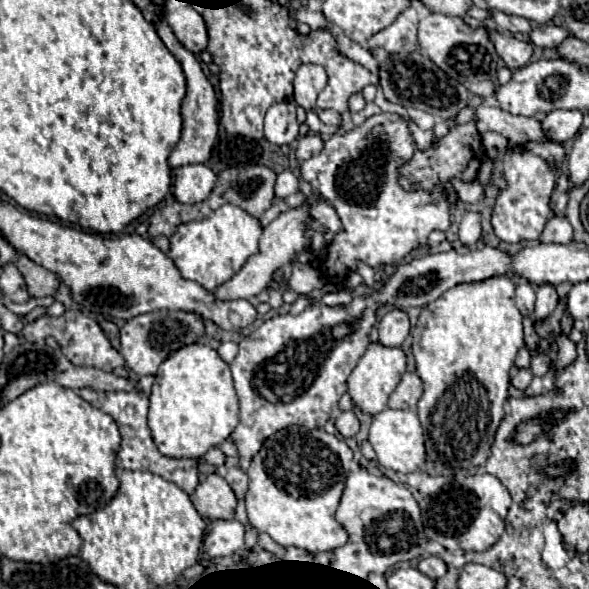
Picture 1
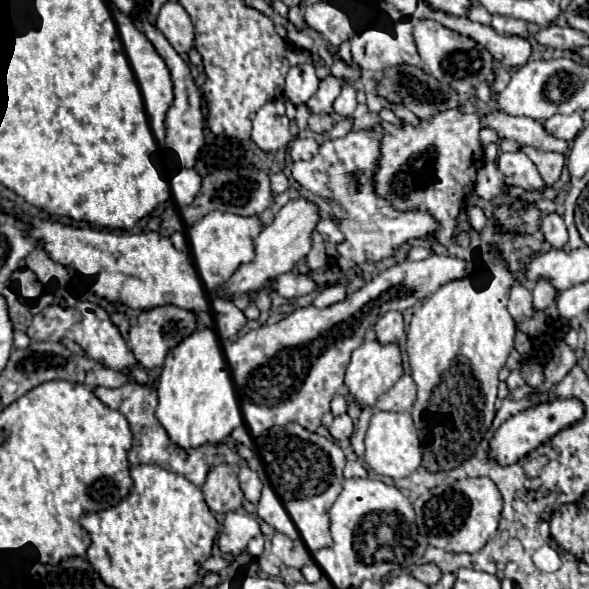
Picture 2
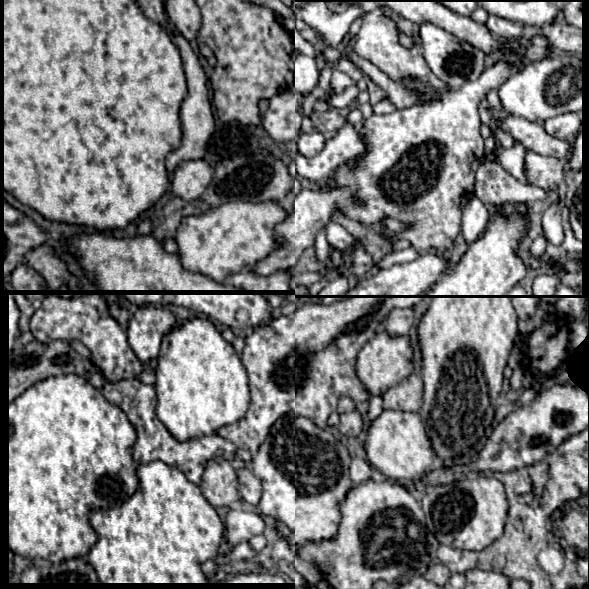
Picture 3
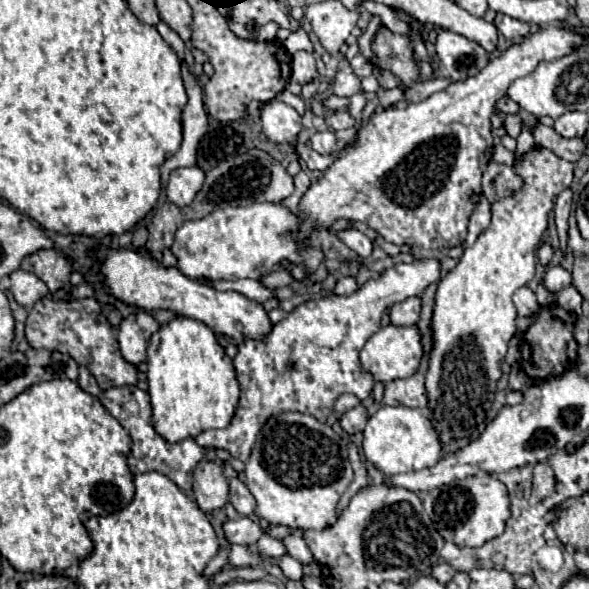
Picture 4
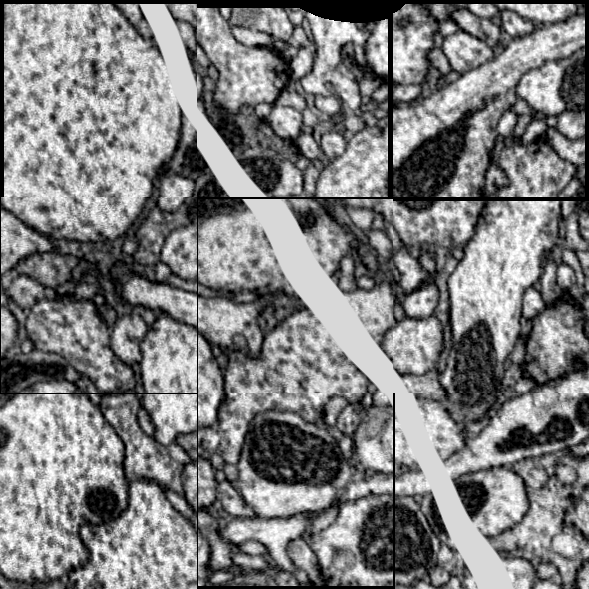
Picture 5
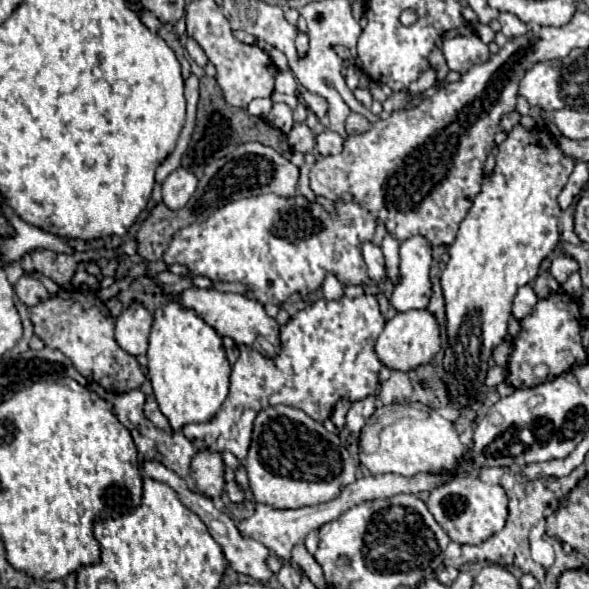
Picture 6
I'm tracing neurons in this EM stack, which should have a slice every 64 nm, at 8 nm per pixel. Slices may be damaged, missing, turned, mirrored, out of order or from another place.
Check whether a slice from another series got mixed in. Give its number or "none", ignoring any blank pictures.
none

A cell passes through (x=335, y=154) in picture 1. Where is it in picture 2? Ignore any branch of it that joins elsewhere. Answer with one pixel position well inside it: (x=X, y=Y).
(x=343, y=171)

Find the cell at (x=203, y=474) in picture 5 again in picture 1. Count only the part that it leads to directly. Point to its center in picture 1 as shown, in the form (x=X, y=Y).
(x=214, y=499)

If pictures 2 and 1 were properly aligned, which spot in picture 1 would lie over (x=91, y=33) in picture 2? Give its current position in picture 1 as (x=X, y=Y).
(x=79, y=38)

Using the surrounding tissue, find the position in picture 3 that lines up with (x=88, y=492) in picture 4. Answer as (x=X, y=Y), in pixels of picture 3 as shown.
(x=96, y=485)

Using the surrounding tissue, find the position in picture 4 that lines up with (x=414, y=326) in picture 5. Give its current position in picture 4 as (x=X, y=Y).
(x=402, y=328)

